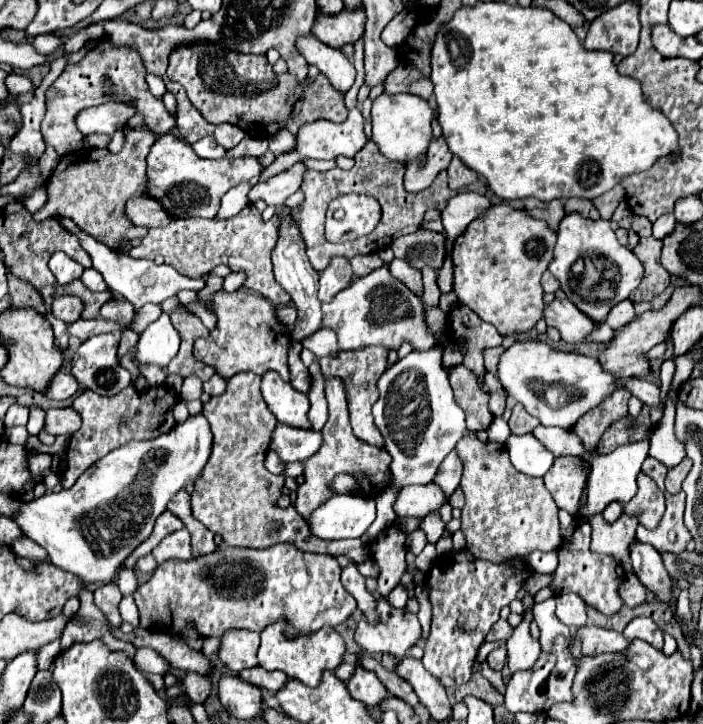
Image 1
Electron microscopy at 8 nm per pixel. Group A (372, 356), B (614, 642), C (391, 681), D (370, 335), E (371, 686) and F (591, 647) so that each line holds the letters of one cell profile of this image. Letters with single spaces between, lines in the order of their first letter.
A
B F
C
D
E

